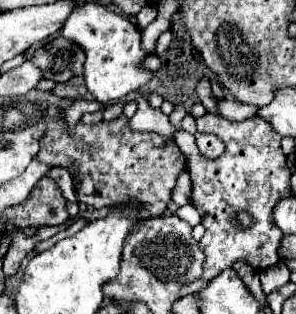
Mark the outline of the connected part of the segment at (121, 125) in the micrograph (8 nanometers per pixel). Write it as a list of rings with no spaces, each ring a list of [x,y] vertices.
[[[63,115],[61,121],[49,121],[49,133],[41,137],[41,153],[37,153],[37,161],[49,167],[63,167],[73,177],[77,177],[77,201],[93,209],[125,201],[167,203],[171,201],[171,191],[179,173],[187,171],[187,157],[179,151],[173,139],[157,133],[133,131],[125,115],[113,121],[83,125],[83,129],[81,121],[75,127],[69,127]]]

